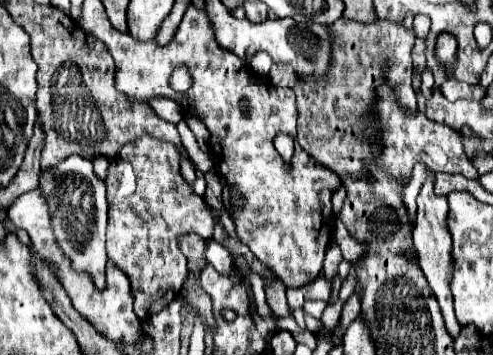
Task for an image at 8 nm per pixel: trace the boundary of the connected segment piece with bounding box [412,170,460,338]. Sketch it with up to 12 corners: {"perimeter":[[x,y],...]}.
{"perimeter":[[432,170],[418,194],[412,234],[420,268],[436,294],[446,330],[454,316],[448,202],[432,190]]}

